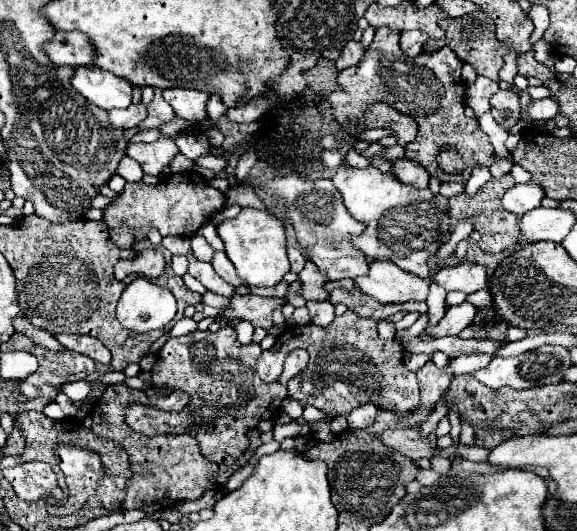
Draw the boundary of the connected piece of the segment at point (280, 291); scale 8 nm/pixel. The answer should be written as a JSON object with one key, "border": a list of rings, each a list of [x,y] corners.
{"border":[[[282,281],[282,283],[278,283],[276,287],[254,287],[254,289],[250,289],[254,295],[260,295],[260,297],[286,297],[286,293],[288,293],[288,283],[286,281]]]}

